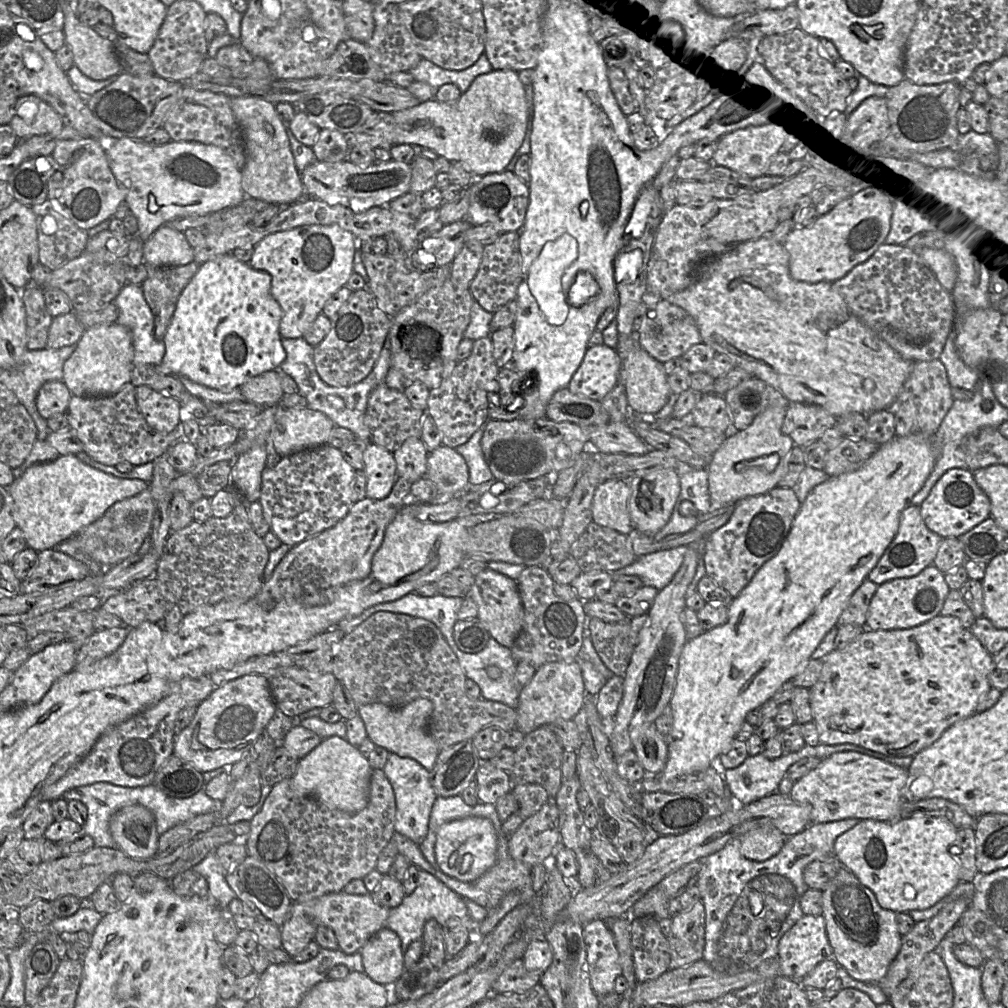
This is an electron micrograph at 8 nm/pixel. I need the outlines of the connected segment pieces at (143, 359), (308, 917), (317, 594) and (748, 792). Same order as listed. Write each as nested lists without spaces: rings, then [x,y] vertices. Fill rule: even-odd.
[[[126,283],[112,302],[119,309],[115,322],[126,326],[132,335],[133,366],[159,365],[165,354],[165,346],[154,336],[154,316],[144,298],[141,284]]]
[[[344,891],[325,894],[305,903],[292,903],[281,926],[281,947],[291,957],[302,952],[314,941],[318,926],[330,927],[337,938],[339,949],[353,954],[362,949],[370,937],[381,929],[390,913],[390,909],[377,904],[372,895],[350,895]]]
[[[397,477],[386,498],[377,500],[365,497],[354,502],[347,515],[334,526],[291,547],[255,596],[258,604],[265,609],[272,609],[279,602],[321,606],[327,602],[328,589],[365,579],[371,572],[373,556],[383,542],[387,526],[411,500],[410,496],[411,484]]]
[[[820,743],[817,746],[809,746],[805,744],[805,746],[793,753],[784,753],[781,757],[776,759],[769,759],[763,754],[758,754],[755,756],[749,755],[748,758],[738,767],[728,769],[722,771],[725,783],[727,788],[729,789],[730,796],[735,797],[738,799],[742,804],[747,805],[751,802],[757,801],[765,796],[774,794],[778,792],[778,787],[780,782],[786,776],[788,768],[800,761],[803,758],[807,757],[817,757],[820,759],[824,759],[834,753],[845,752],[845,751],[855,751],[867,756],[871,756],[873,758],[880,759],[885,761],[889,764],[908,769],[910,764],[913,761],[913,757],[895,757],[895,756],[886,756],[882,753],[875,752],[859,745],[844,743],[844,744],[837,744],[837,745],[825,745]]]

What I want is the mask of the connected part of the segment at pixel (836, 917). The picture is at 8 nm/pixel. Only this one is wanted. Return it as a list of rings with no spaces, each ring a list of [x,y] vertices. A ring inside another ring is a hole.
[[[843,867],[822,890],[822,916],[837,964],[858,981],[878,984],[901,948],[896,913],[881,908],[874,893]]]

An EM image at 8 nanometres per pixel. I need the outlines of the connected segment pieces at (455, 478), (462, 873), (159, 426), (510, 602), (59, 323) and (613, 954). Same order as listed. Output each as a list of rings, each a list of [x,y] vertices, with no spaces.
[[[443,444],[428,454],[425,477],[435,484],[439,494],[458,495],[470,486],[463,456]]]
[[[467,817],[444,823],[435,842],[437,867],[446,875],[463,882],[482,876],[496,862],[497,834],[492,822],[484,817]]]
[[[140,385],[136,387],[136,402],[147,424],[156,431],[170,432],[182,424],[181,405],[176,397]]]
[[[488,567],[475,576],[469,595],[478,607],[477,618],[499,644],[511,648],[519,635],[524,618],[524,608],[516,581]]]
[[[73,310],[53,317],[48,331],[47,347],[58,349],[77,344],[84,331],[84,325]]]
[[[593,920],[584,925],[583,934],[593,991],[598,997],[615,992],[615,981],[622,975],[622,968],[609,926],[604,920]]]

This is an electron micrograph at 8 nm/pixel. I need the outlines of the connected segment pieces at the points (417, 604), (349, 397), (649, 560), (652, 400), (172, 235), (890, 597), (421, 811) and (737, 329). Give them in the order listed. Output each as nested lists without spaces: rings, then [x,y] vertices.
[[[416,593],[393,602],[381,603],[364,610],[360,615],[343,620],[337,627],[345,635],[352,632],[357,626],[378,612],[406,614],[412,617],[426,619],[437,626],[451,649],[456,649],[454,641],[454,625],[457,613],[463,603],[462,597],[446,597],[436,594],[432,597],[422,597]]]
[[[304,337],[283,338],[282,345],[286,351],[286,359],[280,365],[280,370],[291,376],[299,387],[299,392],[307,400],[307,408],[322,412],[328,416],[335,425],[344,427],[353,432],[359,443],[371,442],[371,433],[365,424],[365,414],[367,403],[371,392],[383,383],[390,365],[390,338],[384,342],[380,356],[376,361],[372,371],[362,381],[346,387],[332,387],[322,381],[317,373],[314,363],[314,347],[312,347]]]
[[[681,545],[645,554],[637,557],[632,564],[610,573],[613,575],[636,575],[642,580],[644,586],[652,586],[660,591],[674,578],[688,549],[688,545]]]
[[[637,334],[634,337],[634,347],[622,361],[619,381],[625,385],[629,409],[636,415],[655,415],[659,413],[672,394],[663,364],[640,347]]]
[[[167,225],[159,227],[144,242],[144,262],[155,266],[181,266],[194,260],[194,249],[183,232]]]
[[[934,564],[911,577],[901,577],[880,584],[873,595],[866,619],[868,630],[906,629],[920,625],[940,614],[950,587],[944,573]]]
[[[394,753],[389,754],[382,770],[393,788],[396,799],[395,832],[420,845],[428,833],[430,814],[438,797],[432,785],[432,773],[416,760]]]
[[[769,236],[738,243],[731,250],[702,263],[694,282],[683,291],[670,295],[666,300],[686,310],[694,318],[701,334],[702,342],[711,346],[717,353],[729,355],[733,359],[735,366],[744,369],[752,377],[759,378],[775,387],[788,401],[819,405],[837,418],[851,412],[868,416],[876,411],[893,409],[894,403],[897,401],[902,387],[912,370],[913,363],[915,363],[902,358],[876,332],[856,317],[843,297],[833,289],[832,282],[807,283],[794,280],[789,270],[789,253],[783,243],[777,242]]]

